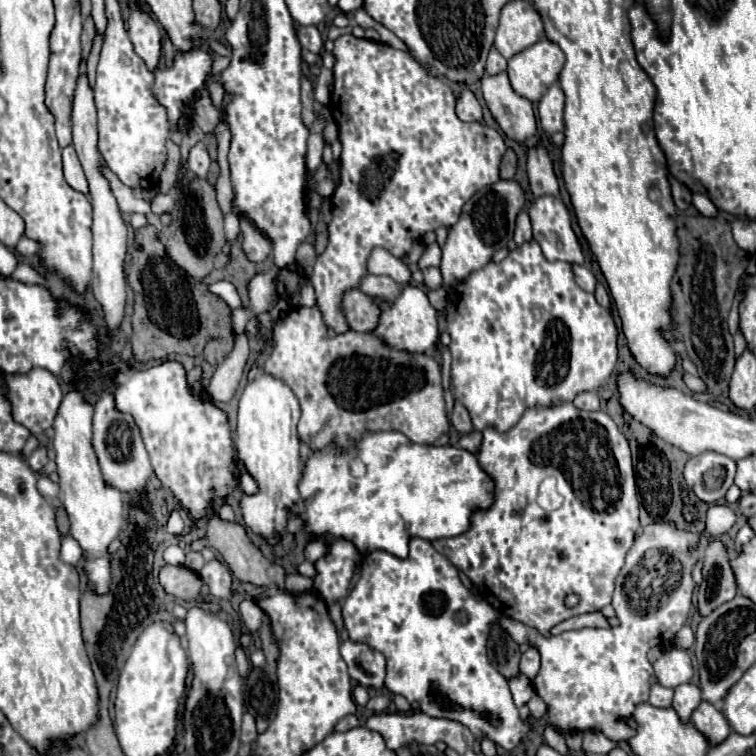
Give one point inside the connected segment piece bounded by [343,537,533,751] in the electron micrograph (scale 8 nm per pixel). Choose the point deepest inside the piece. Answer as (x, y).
(416, 611)

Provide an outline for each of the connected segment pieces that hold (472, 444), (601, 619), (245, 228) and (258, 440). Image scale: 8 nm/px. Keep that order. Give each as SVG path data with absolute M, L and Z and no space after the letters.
M473 431L469 435L463 435L459 439L459 447L469 451L469 453L477 453L479 451L479 445L481 445L481 433L479 431Z
M585 613L585 615L579 615L579 617L573 617L573 619L567 619L559 625L555 625L555 629L551 629L553 635L559 635L563 631L573 631L573 629L585 629L585 627L603 627L607 629L609 627L609 621L603 613Z
M241 217L241 235L243 235L243 251L245 251L247 259L253 263L265 261L271 251L271 243L245 217Z
M259 371L257 377L245 385L239 399L235 447L239 453L239 461L255 477L255 481L259 481L259 493L255 497L241 497L241 511L245 517L245 525L251 527L253 533L265 537L271 545L277 541L277 535L283 533L287 521L291 519L291 509L295 501L299 499L297 483L299 483L299 473L303 469L303 463L299 457L299 435L297 435L299 415L301 415L301 407L291 387L285 385L281 379L263 371Z

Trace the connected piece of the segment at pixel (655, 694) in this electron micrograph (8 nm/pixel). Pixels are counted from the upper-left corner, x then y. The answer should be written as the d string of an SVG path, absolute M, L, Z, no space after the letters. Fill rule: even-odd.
M659 683L651 685L651 693L649 693L649 703L653 707L671 707L671 701L673 701L673 689L667 689L667 687L661 687Z

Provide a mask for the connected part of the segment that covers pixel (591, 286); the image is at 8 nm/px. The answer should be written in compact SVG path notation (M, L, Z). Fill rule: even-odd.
M573 265L575 269L575 281L581 289L585 289L587 293L595 293L595 285L597 285L597 279L593 275L593 271L589 267L583 267L583 265Z

